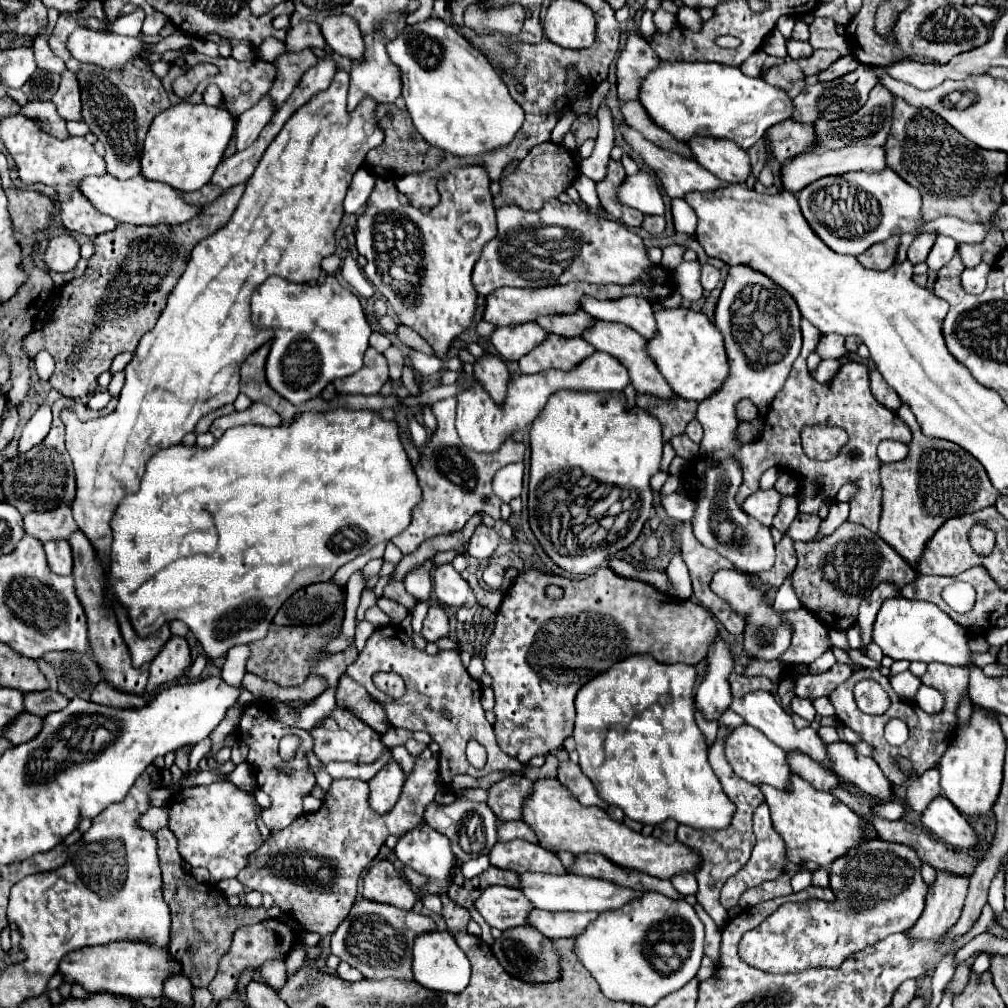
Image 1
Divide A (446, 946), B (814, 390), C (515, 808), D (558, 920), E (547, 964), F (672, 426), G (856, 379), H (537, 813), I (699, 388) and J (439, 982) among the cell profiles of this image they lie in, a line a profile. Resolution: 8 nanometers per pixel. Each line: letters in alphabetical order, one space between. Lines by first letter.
A J
B G
C
D
E
F
H
I

